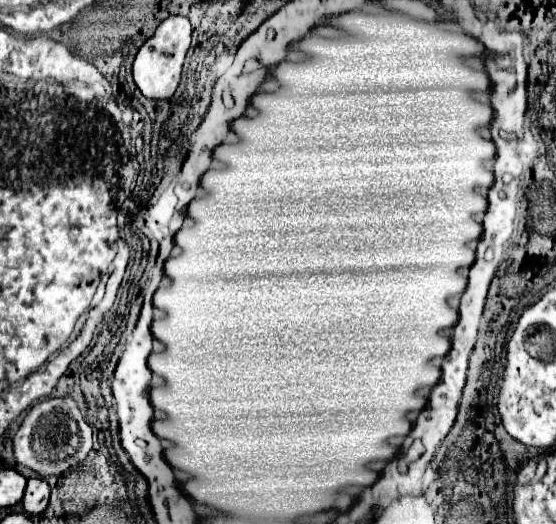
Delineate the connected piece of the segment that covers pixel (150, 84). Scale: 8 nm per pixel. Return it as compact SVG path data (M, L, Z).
M169 16L157 26L155 34L139 48L133 62L133 80L145 98L167 100L175 94L177 84L181 80L181 66L189 50L189 44L191 44L191 22L185 16Z

